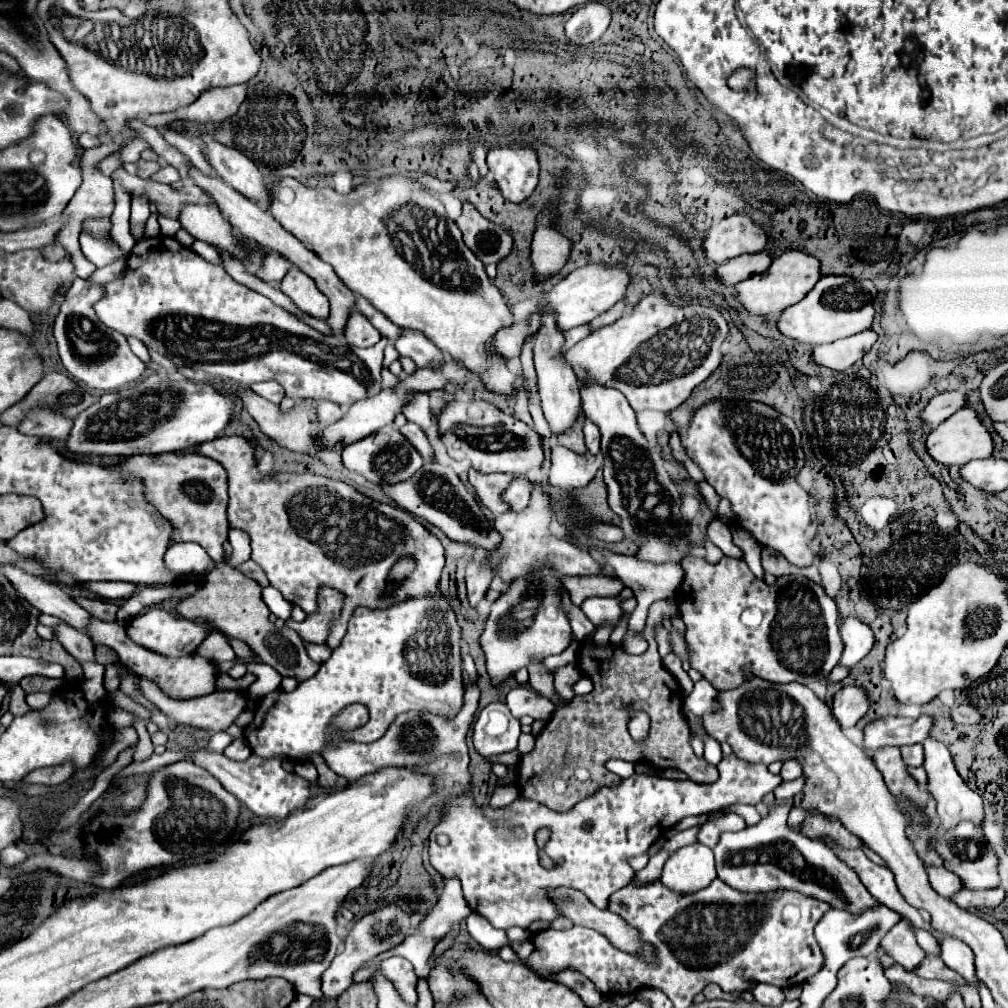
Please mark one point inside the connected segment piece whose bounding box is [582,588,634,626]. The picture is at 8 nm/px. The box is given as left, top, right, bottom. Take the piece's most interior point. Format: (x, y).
(598, 610)

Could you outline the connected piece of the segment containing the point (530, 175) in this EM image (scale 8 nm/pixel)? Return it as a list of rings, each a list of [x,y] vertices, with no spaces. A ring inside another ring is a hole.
[[[494,148],[488,152],[486,164],[502,196],[510,202],[526,200],[538,184],[538,156],[532,148]]]

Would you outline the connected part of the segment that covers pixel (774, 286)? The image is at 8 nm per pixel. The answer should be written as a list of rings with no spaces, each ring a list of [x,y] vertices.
[[[786,250],[772,260],[772,264],[768,266],[766,272],[754,274],[754,276],[742,280],[740,284],[734,286],[734,290],[736,290],[738,302],[742,304],[742,308],[748,314],[752,314],[752,316],[770,316],[770,314],[780,316],[780,312],[784,308],[800,302],[806,296],[806,292],[810,292],[814,288],[814,284],[818,280],[820,280],[818,260],[814,260],[814,256],[804,256],[804,252],[798,252],[798,250]]]

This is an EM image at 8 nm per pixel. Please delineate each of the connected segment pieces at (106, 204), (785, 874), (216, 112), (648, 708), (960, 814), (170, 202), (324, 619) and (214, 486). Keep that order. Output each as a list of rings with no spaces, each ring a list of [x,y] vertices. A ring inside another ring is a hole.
[[[127,129],[124,134],[119,137],[115,142],[109,145],[98,146],[98,148],[90,148],[90,150],[84,150],[78,154],[78,166],[82,170],[82,184],[80,188],[76,190],[76,194],[72,196],[72,200],[66,204],[62,216],[66,216],[66,226],[62,226],[62,230],[56,234],[56,242],[60,242],[68,254],[72,256],[72,262],[75,266],[75,274],[77,277],[87,279],[91,276],[97,267],[90,263],[80,251],[79,236],[82,232],[82,222],[88,220],[88,218],[106,218],[112,214],[114,210],[114,188],[112,188],[112,180],[108,176],[104,176],[96,164],[106,158],[108,154],[118,150],[121,144],[125,141],[132,141],[136,138],[136,131],[133,129]]]
[[[792,804],[774,806],[766,818],[742,832],[726,832],[714,848],[718,878],[740,892],[770,892],[796,890],[816,900],[830,904],[830,908],[862,914],[880,902],[864,888],[858,876],[842,864],[830,848],[792,832],[786,824]]]
[[[236,84],[236,86],[226,86],[226,88],[208,88],[204,90],[196,102],[178,108],[174,112],[162,113],[151,116],[147,120],[147,125],[168,126],[176,120],[182,120],[183,114],[186,120],[198,122],[198,124],[210,124],[210,122],[222,122],[228,116],[236,114],[238,106],[246,98],[246,86]]]
[[[658,600],[650,606],[646,626],[642,630],[648,650],[642,656],[632,656],[620,644],[596,644],[594,640],[584,640],[578,652],[578,668],[594,684],[594,690],[586,696],[574,696],[572,702],[552,714],[544,730],[536,738],[532,752],[522,754],[516,766],[516,784],[520,788],[520,798],[541,803],[554,812],[570,810],[578,800],[594,794],[602,786],[618,784],[618,776],[606,770],[610,758],[620,758],[626,762],[648,762],[658,770],[676,768],[684,770],[692,782],[712,782],[716,768],[704,758],[696,758],[690,746],[690,730],[682,716],[682,692],[676,678],[664,668],[654,642],[654,624],[672,620],[678,614],[676,606],[668,600]],[[636,708],[644,710],[652,722],[648,738],[642,742],[632,740],[628,734],[628,718]],[[532,768],[558,768],[556,774],[542,776],[538,784],[532,782]]]
[[[930,738],[928,742],[924,740],[924,770],[928,774],[928,790],[938,802],[940,822],[948,828],[948,826],[954,826],[958,820],[972,820],[976,828],[982,828],[984,824],[982,798],[966,786],[966,782],[960,778],[960,774],[954,768],[950,750],[942,742],[936,742],[934,738]]]
[[[122,166],[116,168],[110,178],[122,184],[122,188],[132,196],[148,196],[156,204],[158,212],[168,218],[178,218],[178,212],[186,200],[202,200],[202,204],[210,204],[210,196],[198,192],[198,188],[190,184],[190,180],[184,180],[184,186],[180,190],[174,190],[172,186],[158,184],[150,178],[144,180],[138,176],[130,176]]]
[[[322,586],[318,590],[318,608],[312,614],[308,614],[304,622],[286,620],[286,626],[296,630],[300,638],[310,644],[326,644],[330,626],[340,618],[342,606],[344,606],[344,594],[334,588]]]
[[[186,450],[186,452],[166,452],[154,456],[130,456],[112,464],[110,470],[136,476],[142,480],[144,498],[156,508],[156,512],[172,524],[170,544],[178,542],[196,542],[200,544],[208,556],[218,564],[224,560],[222,544],[228,538],[228,484],[226,470],[212,458]]]

